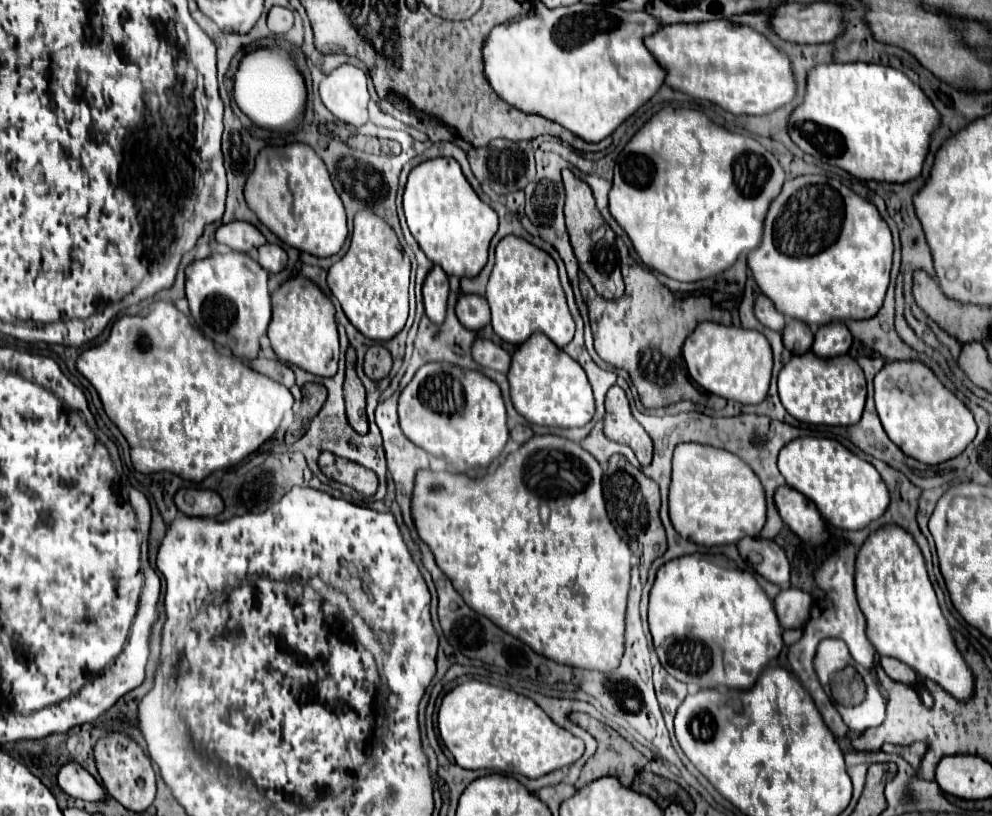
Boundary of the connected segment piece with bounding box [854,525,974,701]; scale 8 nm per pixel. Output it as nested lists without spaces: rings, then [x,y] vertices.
[[[884,525],[868,535],[856,555],[854,585],[858,605],[866,617],[868,639],[880,657],[886,655],[904,661],[918,673],[918,677],[936,681],[956,699],[970,699],[970,693],[974,693],[972,671],[956,649],[928,579],[922,551],[906,529]]]

